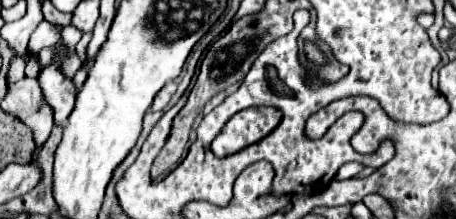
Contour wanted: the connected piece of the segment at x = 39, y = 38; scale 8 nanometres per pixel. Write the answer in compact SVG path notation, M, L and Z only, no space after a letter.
M42 22L34 34L30 36L30 44L28 44L28 52L32 54L38 54L42 48L48 48L48 46L54 46L56 42L60 40L60 34L52 28L50 22Z

